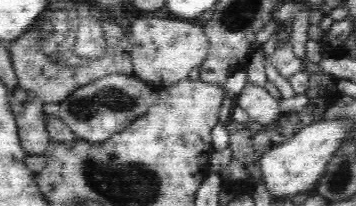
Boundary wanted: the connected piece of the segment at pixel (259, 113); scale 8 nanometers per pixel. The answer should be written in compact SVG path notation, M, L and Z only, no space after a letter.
M246 84L238 96L238 106L246 110L251 120L259 123L270 124L280 114L279 100L274 98L263 87Z

